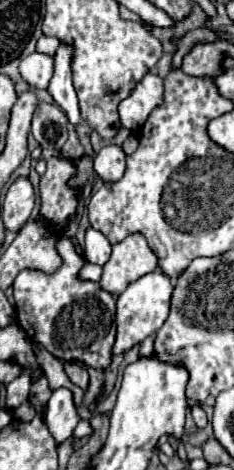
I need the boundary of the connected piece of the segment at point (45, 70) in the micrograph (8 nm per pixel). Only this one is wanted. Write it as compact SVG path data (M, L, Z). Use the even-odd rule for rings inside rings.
M33 53L21 61L19 73L23 81L29 83L29 87L47 89L49 79L53 75L53 57L43 53Z

